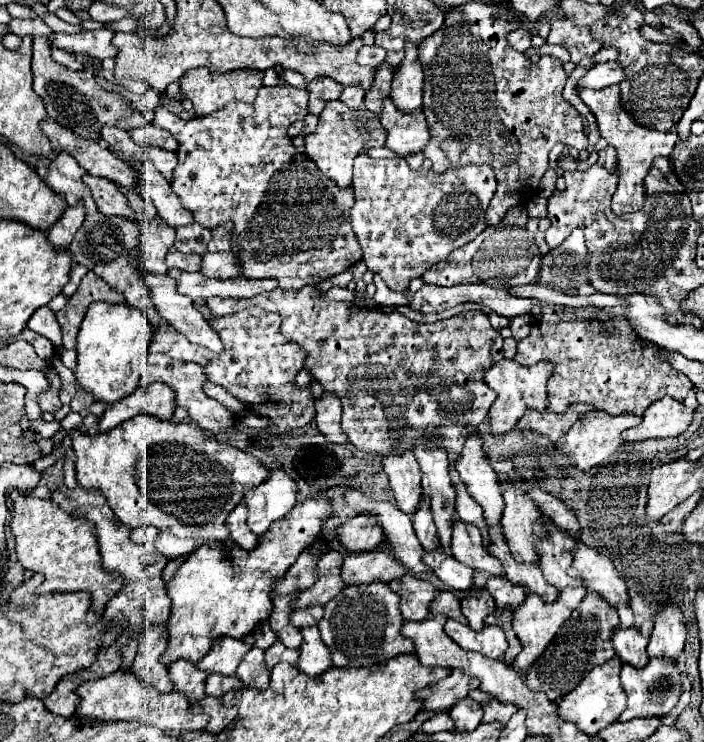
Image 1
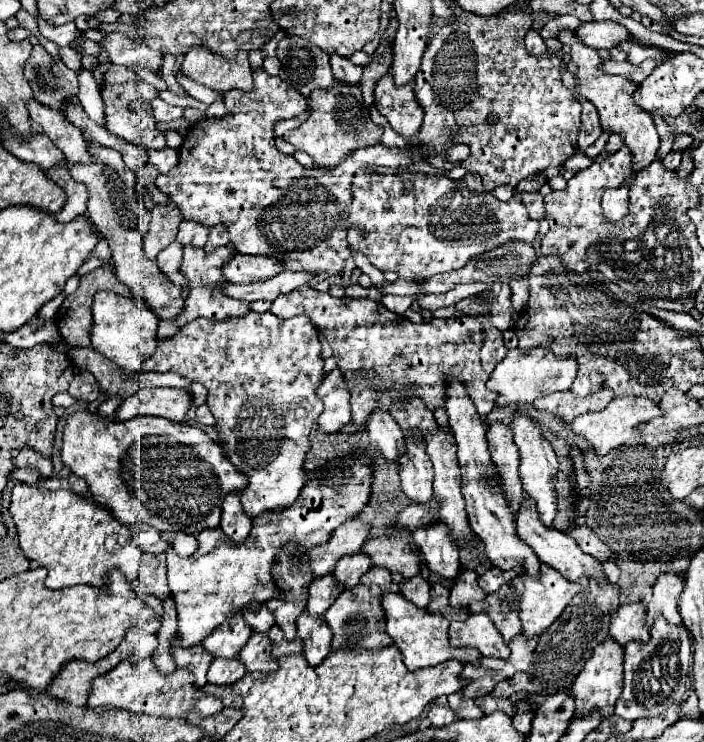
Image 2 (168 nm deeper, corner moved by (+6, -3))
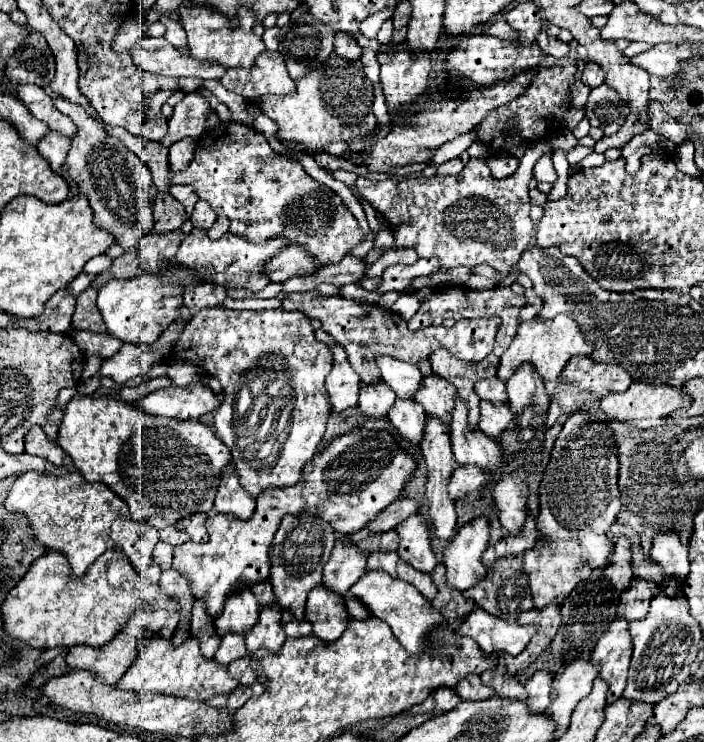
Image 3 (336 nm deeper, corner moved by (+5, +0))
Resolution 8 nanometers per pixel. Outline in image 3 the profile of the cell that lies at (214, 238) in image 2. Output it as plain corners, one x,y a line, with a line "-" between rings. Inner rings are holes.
218,216
218,220
214,222
214,226
208,228
208,236
210,236
210,240
218,240
218,238
222,238
222,236
228,232
228,228
230,228
230,220
226,220
226,216

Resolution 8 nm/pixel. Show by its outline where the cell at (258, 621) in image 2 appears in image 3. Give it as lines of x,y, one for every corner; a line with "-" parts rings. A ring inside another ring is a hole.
264,580
264,582
254,584
254,586
252,586
252,592
254,592
254,596
258,596
260,606
270,604
270,602
274,600
274,592
272,592
272,588
270,588
270,580

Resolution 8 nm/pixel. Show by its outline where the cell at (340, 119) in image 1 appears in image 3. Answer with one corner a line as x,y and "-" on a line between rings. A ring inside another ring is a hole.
336,52
330,54
330,58
326,60
326,64
322,64
322,68
310,70
308,76
302,76
296,82
294,96
262,96
262,100
258,100
260,110
278,124
278,134
276,134
278,140
302,142
310,150
316,150
316,152
322,152
322,148
330,142
354,142
354,140
370,134
376,128
372,104
374,104
372,82
366,78
366,74
362,70
362,62
360,60
344,60

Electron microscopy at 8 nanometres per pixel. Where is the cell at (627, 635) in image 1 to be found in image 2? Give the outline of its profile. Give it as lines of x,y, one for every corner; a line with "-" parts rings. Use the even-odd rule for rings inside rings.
643,603
623,605
611,615
609,633
621,647
625,647
633,639
645,641
645,639
649,639
645,621
647,621
647,609

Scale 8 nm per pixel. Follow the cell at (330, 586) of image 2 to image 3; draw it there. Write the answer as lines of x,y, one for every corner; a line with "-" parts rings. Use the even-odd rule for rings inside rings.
340,532
336,534
334,552
328,564
324,566
322,576
322,584
326,584
326,588
338,594
346,594
350,584
354,584
354,580
358,580
366,572
366,558
368,558
366,552
358,552
358,544
350,544
352,548
346,548
346,544
342,544
346,536
350,534

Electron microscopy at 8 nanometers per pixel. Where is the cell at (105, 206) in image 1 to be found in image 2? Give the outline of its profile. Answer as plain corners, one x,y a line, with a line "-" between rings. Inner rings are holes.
91,145
89,153
95,157
95,163
91,165
73,165
69,169
71,177
75,181
85,183
89,199
87,199
87,213
93,221
93,225
99,229
99,233
107,239
111,257
115,263
115,273
121,283
125,283
133,297
145,301
151,311
159,317
159,321
173,321
183,311
183,295
181,287
171,283
159,269
157,261
149,261
143,255
143,233
147,233
149,227
149,211
141,205
135,183
137,173
131,171
121,155
115,149

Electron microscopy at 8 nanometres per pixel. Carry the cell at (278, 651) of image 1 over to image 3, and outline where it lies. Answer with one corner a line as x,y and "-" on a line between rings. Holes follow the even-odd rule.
284,610
282,624
284,624
286,636
296,638
296,636
308,636
310,634
310,622
306,622
306,620
294,620
294,616
292,616
290,610

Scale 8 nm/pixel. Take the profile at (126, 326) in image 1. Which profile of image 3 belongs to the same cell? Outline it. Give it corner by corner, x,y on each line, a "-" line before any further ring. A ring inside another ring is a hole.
160,274
136,276
134,280
110,280
98,294
98,310
108,326
108,332
124,342
152,344
178,316
182,302
182,288
178,284
162,282

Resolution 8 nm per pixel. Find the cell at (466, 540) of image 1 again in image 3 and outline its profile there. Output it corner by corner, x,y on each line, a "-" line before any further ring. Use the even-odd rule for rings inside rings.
434,372
422,378
422,388
418,390
418,396
414,396
414,400
418,400
418,404
424,406
428,416
438,416
444,424
450,424
454,398
456,388

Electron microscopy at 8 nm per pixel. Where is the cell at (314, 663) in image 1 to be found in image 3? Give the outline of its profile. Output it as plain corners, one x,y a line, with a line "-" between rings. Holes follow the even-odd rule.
318,584
308,596
306,620
314,628
314,636
324,642
334,642
342,636
348,626
346,616
346,598
344,594
330,592
324,584

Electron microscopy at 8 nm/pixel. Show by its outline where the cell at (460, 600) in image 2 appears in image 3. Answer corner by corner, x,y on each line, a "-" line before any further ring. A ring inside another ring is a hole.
478,516
472,522
458,528
456,536
444,548
444,564
448,586
468,590
486,576
482,564
482,552
490,540
490,522
486,516

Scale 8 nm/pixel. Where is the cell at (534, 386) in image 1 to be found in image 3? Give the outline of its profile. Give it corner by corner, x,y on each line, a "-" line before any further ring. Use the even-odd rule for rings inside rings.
558,314
556,318
552,320
540,320
540,318
532,318
532,320
526,320
518,326
518,332
510,344
510,348
502,354
500,358
500,366
498,366
498,378
502,380
508,380
514,370
522,364
522,362
532,362
534,368
538,370
538,374
550,382
550,380
556,380
562,372
562,368
568,364
568,360
576,354
586,354
590,356
594,350
594,344
586,342
586,336
582,334
578,322
568,314

